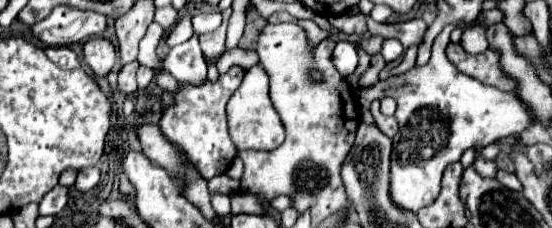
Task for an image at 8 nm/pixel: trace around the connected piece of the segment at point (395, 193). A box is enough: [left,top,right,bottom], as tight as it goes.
[357,25,535,211]

